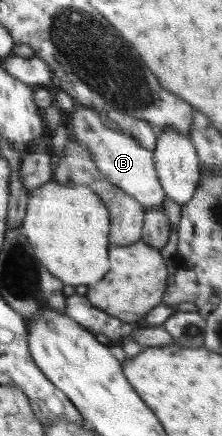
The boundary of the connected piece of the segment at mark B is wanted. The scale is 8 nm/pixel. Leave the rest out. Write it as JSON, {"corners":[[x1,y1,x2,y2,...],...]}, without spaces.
{"corners":[[83,106,72,112,73,122,69,126,70,138,89,149,89,155,93,161,96,161,97,169,104,175,104,178,140,201,145,211,148,211,149,207,159,207,165,201,165,193,161,189,162,185,159,185,158,173,155,173,156,163,153,150,145,149,145,146,131,139,129,135,107,129,101,123,99,112,93,108]]}

